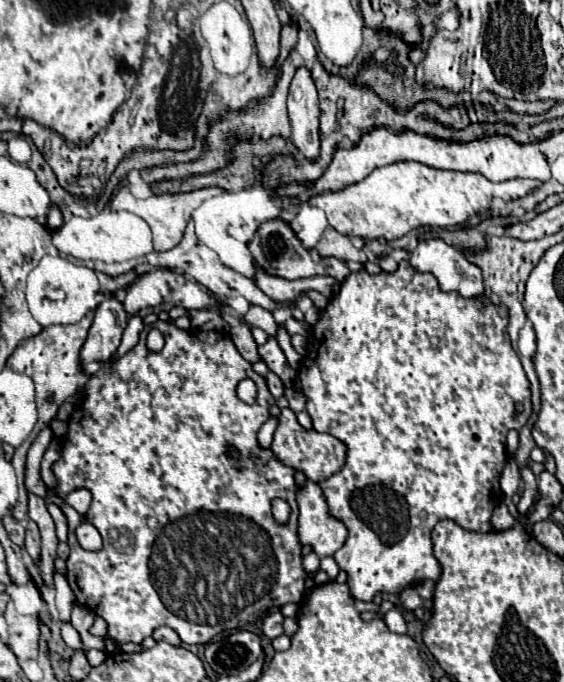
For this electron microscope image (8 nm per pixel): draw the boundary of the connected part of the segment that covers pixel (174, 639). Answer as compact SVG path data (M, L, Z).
M159 627L159 629L153 633L153 637L155 637L157 641L167 641L167 643L171 643L173 647L181 647L181 639L179 639L179 635L177 635L171 627Z

